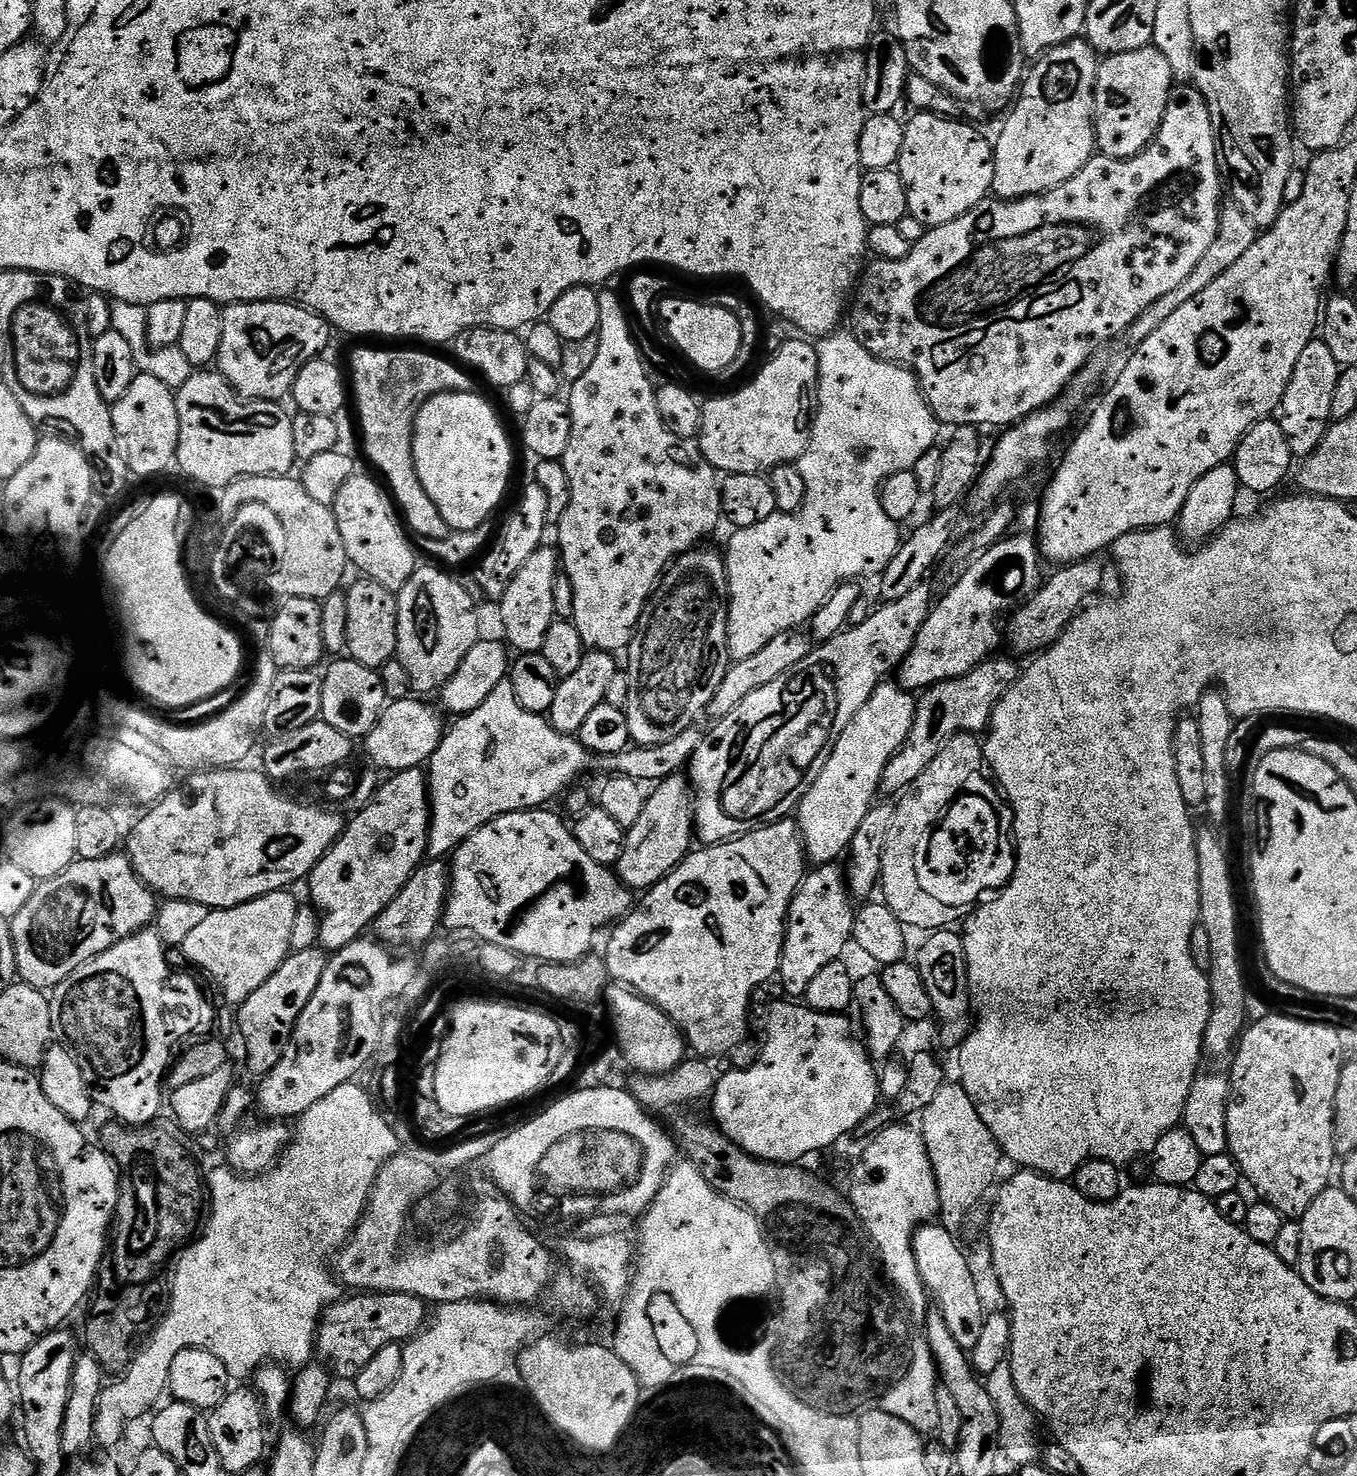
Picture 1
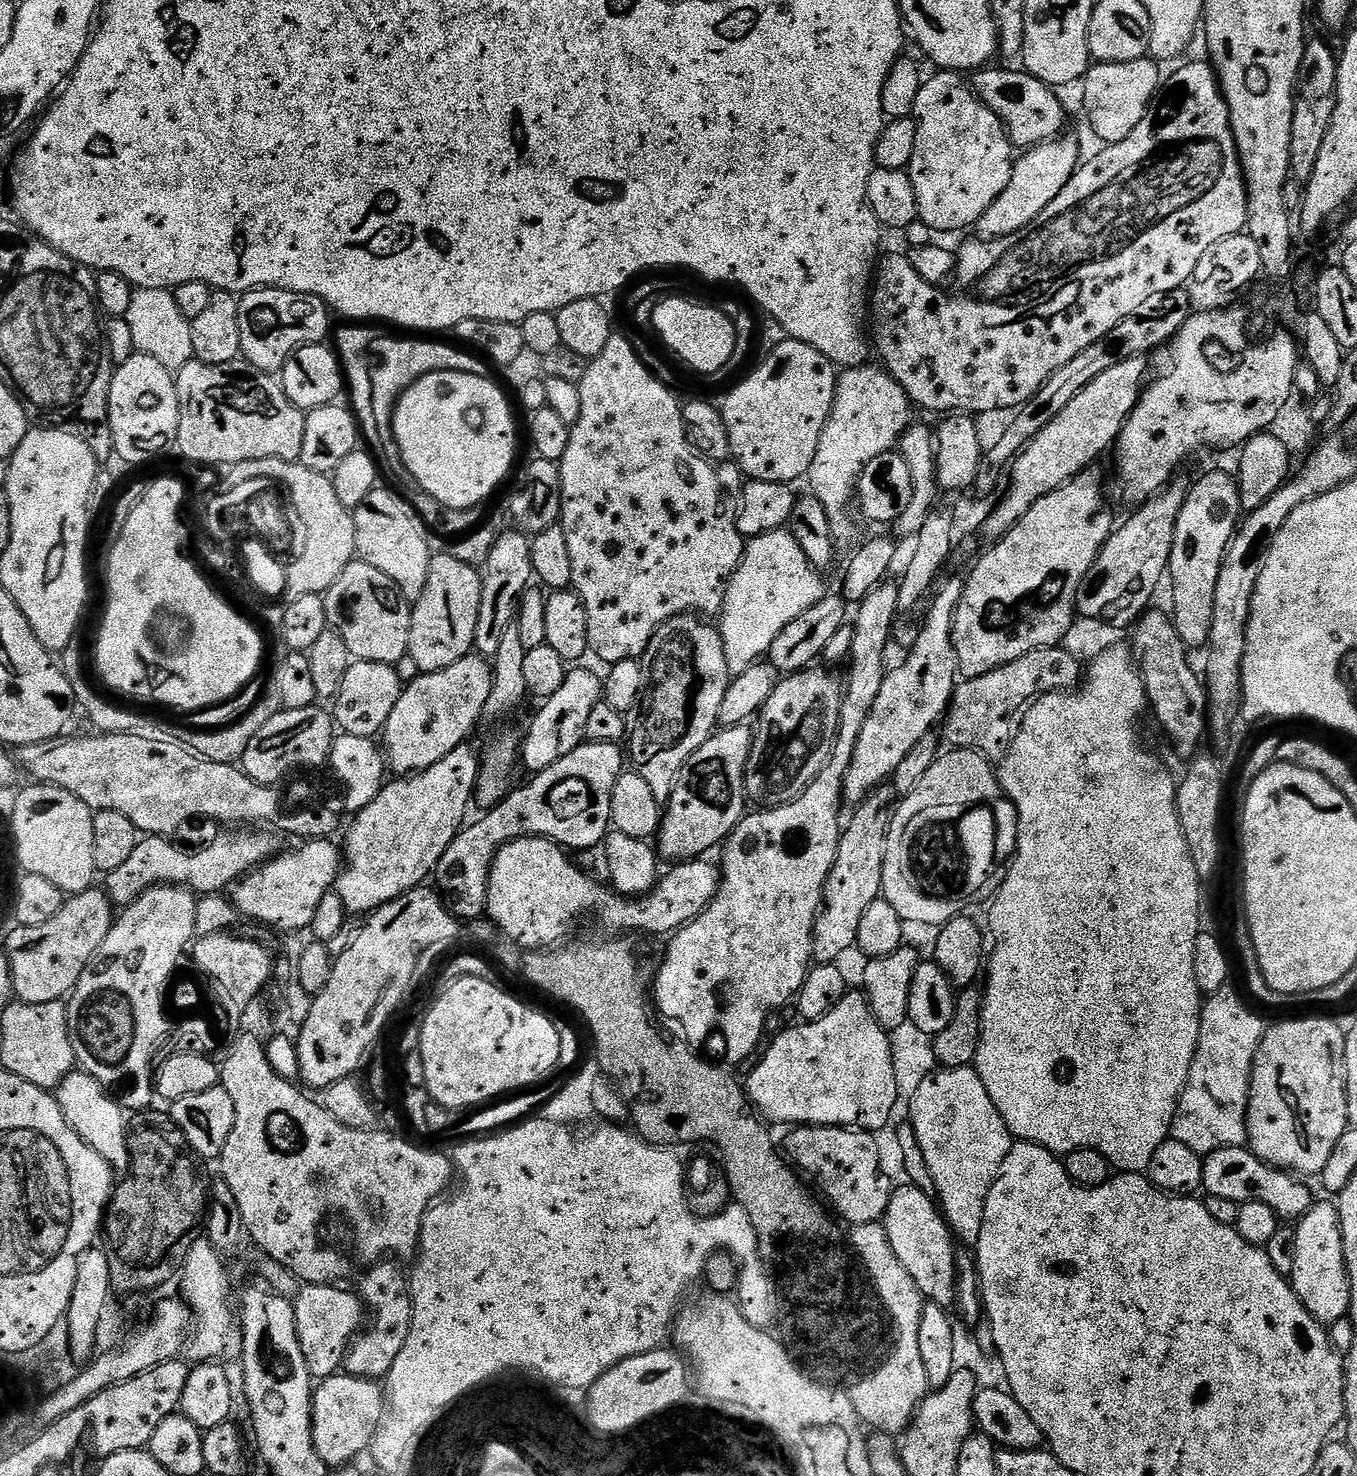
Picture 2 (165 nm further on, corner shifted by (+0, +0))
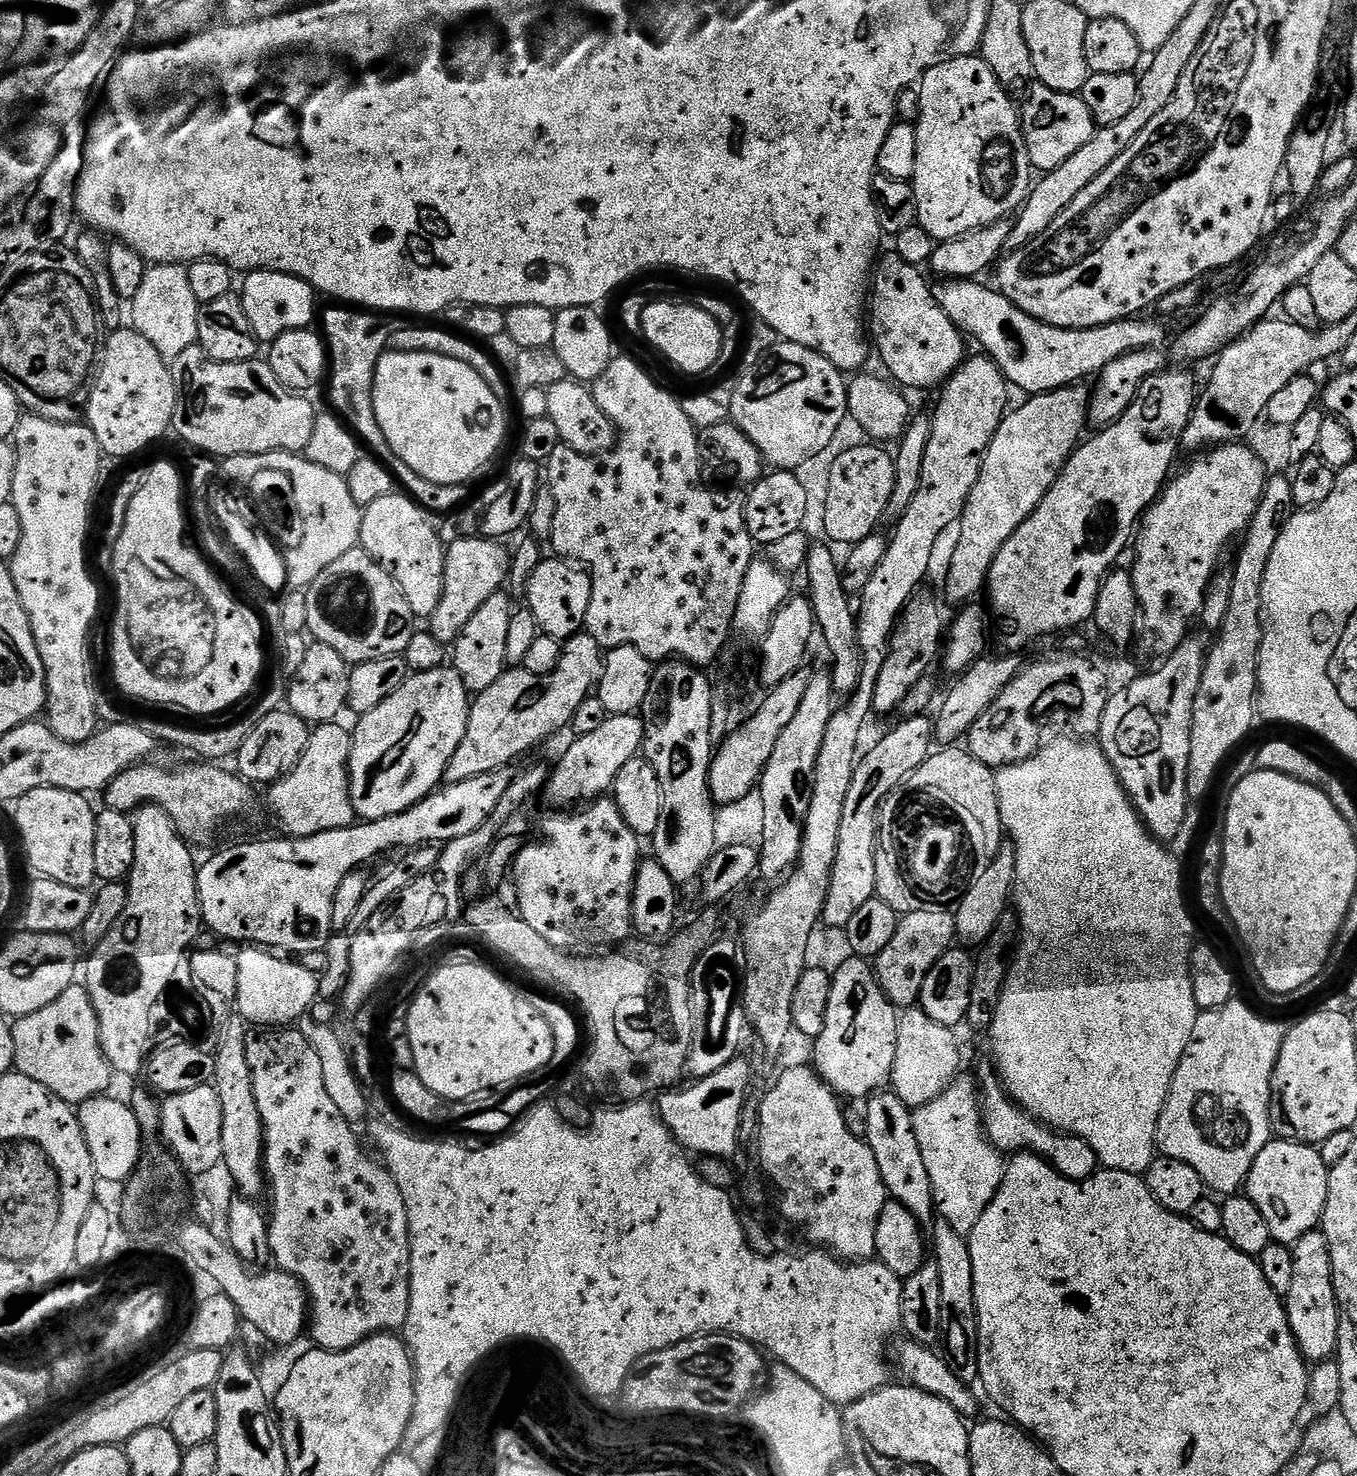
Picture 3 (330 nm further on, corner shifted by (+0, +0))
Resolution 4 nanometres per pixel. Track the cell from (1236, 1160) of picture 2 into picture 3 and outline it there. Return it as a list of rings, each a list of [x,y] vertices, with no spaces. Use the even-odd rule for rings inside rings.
[[[1273,1138],[1267,1146],[1254,1158],[1254,1166],[1248,1175],[1246,1194],[1262,1210],[1262,1218],[1266,1218],[1266,1226],[1270,1226],[1270,1234],[1277,1244],[1293,1245],[1308,1232],[1317,1231],[1324,1219],[1324,1207],[1328,1197],[1329,1165],[1322,1162],[1319,1147],[1311,1144],[1300,1144],[1297,1140]]]

